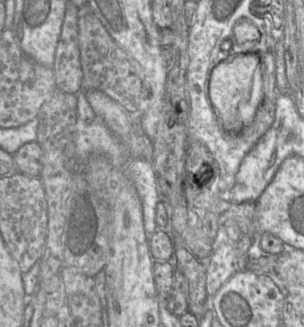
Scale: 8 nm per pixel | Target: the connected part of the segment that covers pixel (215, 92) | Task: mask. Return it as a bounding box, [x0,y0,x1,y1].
[208,52,263,132]

